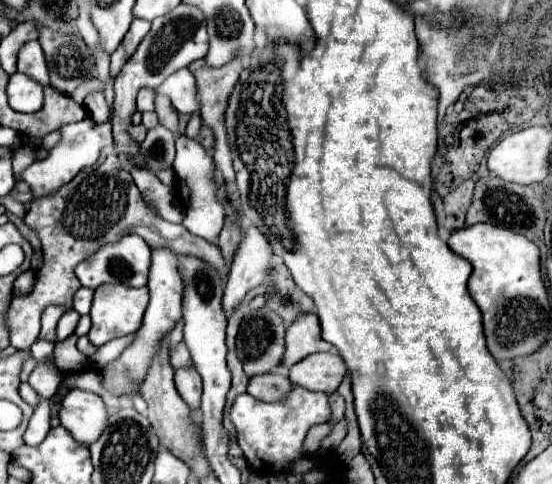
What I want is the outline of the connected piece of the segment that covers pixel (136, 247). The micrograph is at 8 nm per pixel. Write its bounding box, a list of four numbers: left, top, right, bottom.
[75,234,151,288]

